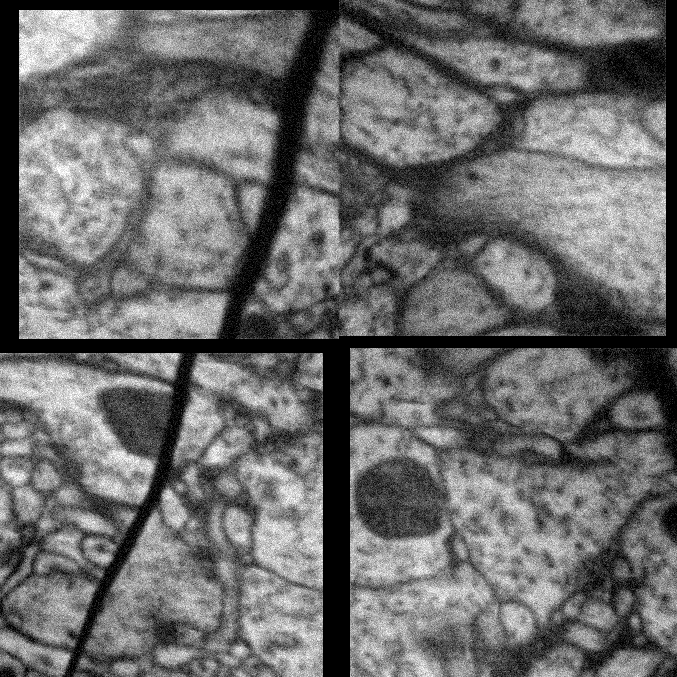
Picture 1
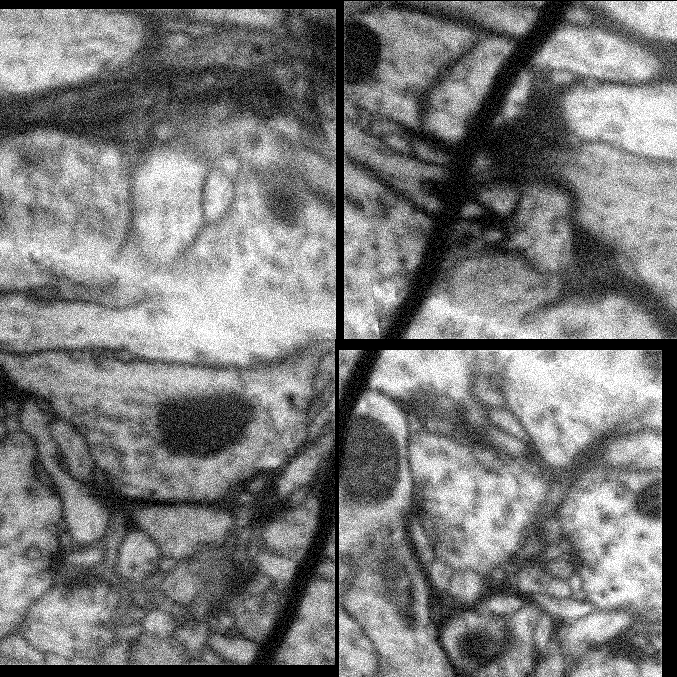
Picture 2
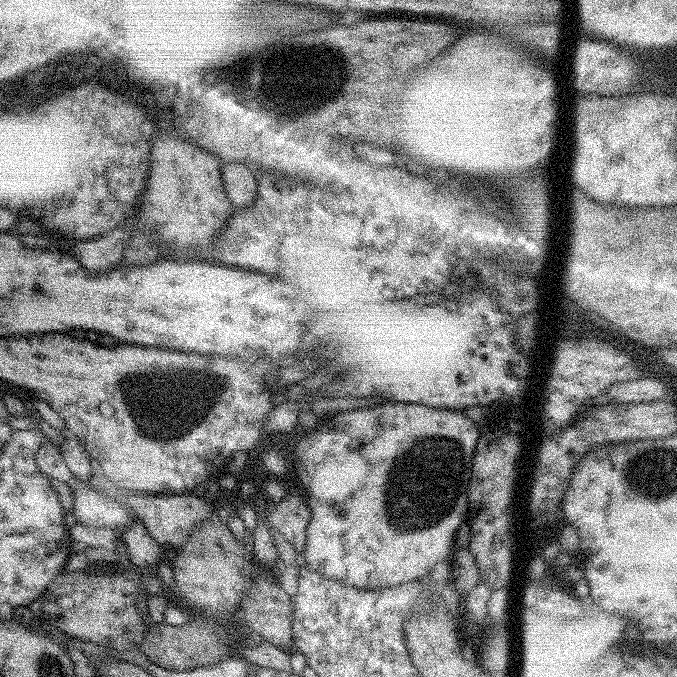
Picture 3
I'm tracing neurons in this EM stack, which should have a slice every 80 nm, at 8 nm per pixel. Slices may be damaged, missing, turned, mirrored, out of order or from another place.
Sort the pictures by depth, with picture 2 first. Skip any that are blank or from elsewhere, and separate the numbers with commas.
2, 3, 1

